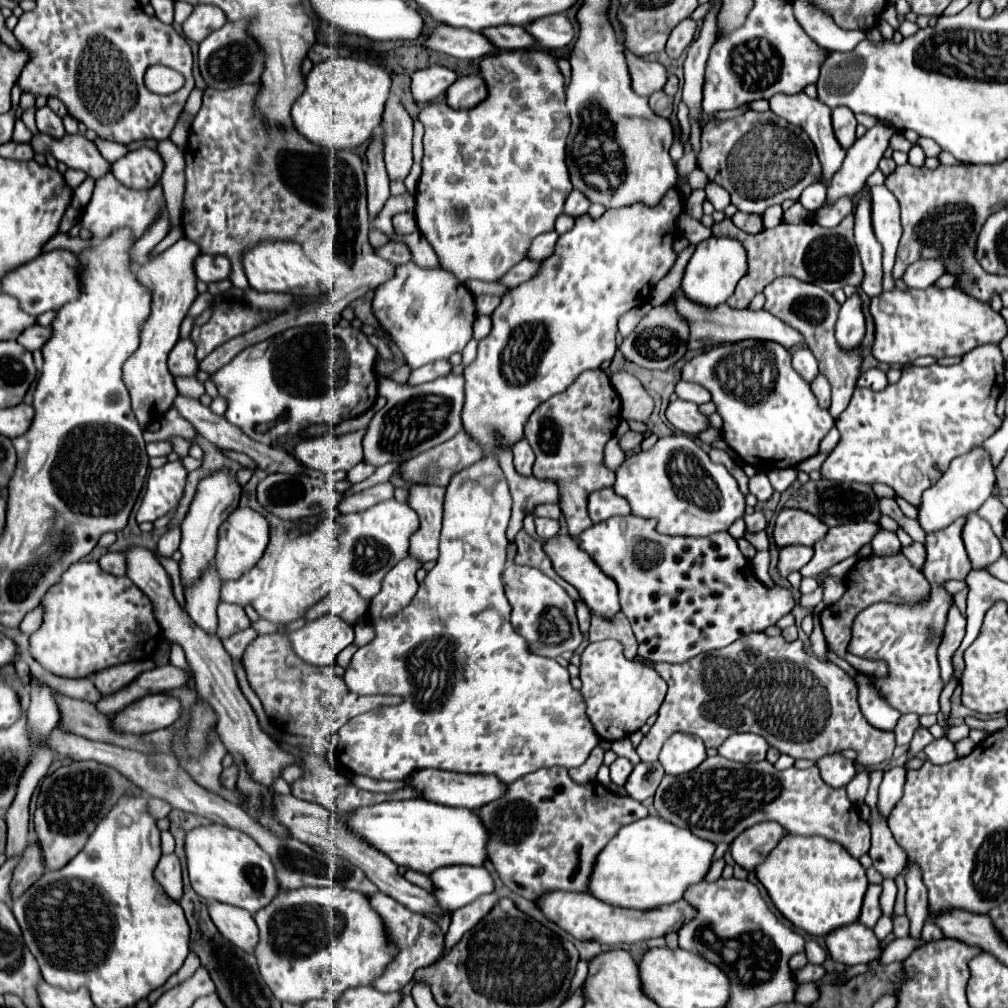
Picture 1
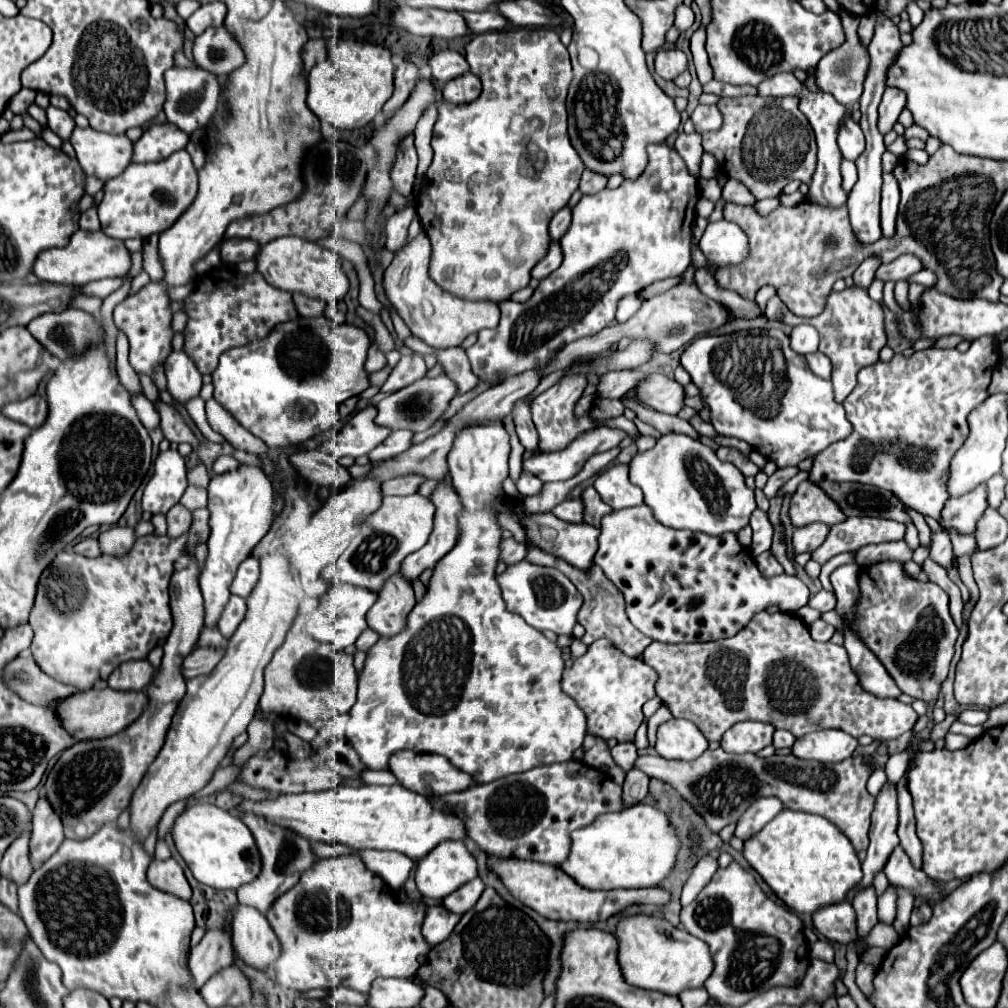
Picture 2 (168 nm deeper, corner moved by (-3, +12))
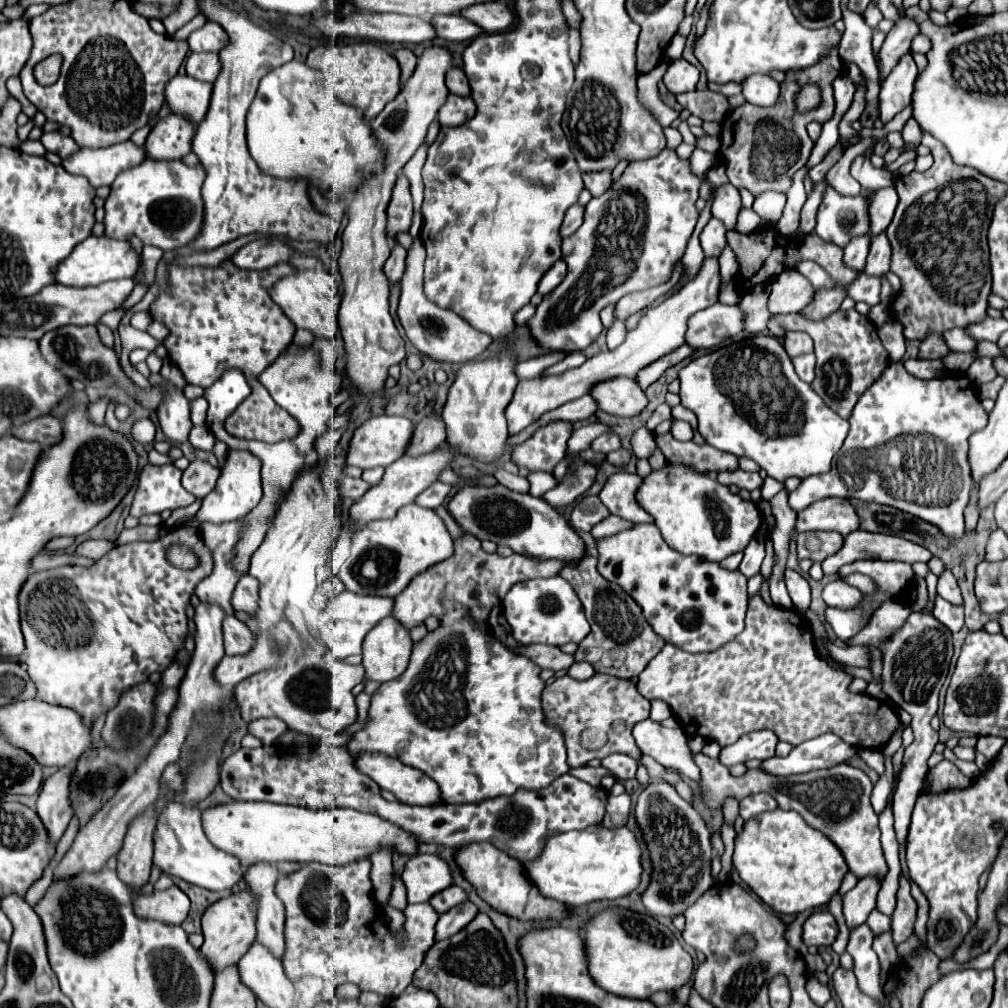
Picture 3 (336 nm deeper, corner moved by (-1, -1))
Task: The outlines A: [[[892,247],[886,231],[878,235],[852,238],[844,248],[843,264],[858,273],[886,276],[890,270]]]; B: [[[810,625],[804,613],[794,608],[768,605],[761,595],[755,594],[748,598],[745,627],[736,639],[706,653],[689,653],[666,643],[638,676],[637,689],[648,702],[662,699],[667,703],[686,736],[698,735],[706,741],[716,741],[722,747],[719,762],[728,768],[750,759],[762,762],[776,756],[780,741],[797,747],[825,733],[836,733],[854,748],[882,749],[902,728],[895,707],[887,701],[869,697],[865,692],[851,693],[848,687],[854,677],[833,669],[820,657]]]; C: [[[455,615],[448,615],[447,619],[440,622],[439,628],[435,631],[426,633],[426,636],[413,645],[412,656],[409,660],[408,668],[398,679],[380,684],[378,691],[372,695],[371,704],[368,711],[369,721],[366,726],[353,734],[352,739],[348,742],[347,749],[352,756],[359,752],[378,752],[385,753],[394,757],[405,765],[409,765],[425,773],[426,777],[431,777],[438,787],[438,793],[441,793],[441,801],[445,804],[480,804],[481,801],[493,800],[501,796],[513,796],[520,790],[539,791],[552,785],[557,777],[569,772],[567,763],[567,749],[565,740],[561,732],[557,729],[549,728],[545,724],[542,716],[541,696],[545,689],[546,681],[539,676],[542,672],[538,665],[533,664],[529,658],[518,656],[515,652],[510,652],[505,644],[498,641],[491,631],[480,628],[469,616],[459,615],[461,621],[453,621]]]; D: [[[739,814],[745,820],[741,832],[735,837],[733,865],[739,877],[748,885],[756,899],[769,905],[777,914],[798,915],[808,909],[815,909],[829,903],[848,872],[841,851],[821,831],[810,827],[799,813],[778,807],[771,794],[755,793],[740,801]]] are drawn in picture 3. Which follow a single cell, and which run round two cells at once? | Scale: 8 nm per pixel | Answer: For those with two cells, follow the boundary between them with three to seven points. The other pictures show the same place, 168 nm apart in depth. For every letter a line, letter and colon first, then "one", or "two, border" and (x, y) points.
A: two, border (872, 236), (865, 259), (864, 271)
B: two, border (780, 740), (769, 729), (760, 729), (747, 732), (730, 744), (722, 747)
C: one
D: two, border (777, 808), (760, 812), (753, 818), (745, 820)

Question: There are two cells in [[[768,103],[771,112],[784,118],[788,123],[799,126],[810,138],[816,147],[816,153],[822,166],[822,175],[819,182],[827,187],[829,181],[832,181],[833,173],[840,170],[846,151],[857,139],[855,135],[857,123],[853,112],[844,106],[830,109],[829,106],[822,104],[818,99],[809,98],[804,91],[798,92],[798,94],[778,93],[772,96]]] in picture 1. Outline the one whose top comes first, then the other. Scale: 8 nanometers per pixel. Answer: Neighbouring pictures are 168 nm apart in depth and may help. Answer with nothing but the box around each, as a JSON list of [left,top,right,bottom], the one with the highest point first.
[[768,91,846,187],[831,106,857,151]]

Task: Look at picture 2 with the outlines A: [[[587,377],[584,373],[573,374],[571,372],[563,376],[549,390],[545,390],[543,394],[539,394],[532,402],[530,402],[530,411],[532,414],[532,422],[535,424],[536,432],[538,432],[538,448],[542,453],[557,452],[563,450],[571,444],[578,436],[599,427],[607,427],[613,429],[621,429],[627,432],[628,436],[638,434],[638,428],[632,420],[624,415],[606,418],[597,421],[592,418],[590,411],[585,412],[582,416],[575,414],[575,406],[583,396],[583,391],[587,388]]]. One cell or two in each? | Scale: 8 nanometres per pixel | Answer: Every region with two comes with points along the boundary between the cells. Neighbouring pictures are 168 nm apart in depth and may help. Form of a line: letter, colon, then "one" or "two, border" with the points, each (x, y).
A: one

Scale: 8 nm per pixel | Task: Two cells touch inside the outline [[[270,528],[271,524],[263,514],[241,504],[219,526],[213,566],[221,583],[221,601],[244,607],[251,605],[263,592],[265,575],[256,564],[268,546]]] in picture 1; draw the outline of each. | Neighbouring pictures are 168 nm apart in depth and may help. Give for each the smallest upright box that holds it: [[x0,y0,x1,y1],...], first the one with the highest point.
[[213,505,271,585],[221,568,264,606]]

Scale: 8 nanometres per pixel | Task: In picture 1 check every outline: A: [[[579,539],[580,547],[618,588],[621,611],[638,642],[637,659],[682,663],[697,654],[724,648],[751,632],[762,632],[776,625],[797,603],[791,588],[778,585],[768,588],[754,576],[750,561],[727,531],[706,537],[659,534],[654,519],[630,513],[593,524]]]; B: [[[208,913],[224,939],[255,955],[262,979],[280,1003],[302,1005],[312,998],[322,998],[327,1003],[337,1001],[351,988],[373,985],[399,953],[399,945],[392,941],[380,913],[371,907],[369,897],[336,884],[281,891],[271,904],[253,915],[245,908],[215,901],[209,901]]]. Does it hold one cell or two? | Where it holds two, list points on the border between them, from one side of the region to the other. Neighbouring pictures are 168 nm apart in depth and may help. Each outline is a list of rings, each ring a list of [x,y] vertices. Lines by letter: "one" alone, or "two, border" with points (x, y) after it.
A: one
B: two, border (253, 915), (253, 920), (258, 929), (258, 942), (254, 950), (255, 954)

